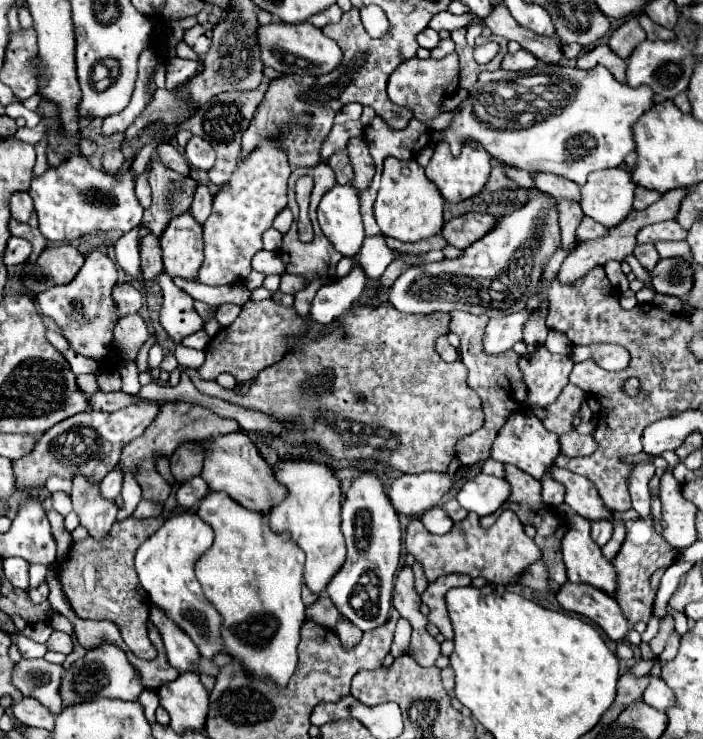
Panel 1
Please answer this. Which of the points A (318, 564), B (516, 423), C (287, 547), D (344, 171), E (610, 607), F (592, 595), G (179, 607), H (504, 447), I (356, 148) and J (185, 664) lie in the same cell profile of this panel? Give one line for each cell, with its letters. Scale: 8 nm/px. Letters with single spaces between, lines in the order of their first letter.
A
B H
C
D
E F
G
I
J

